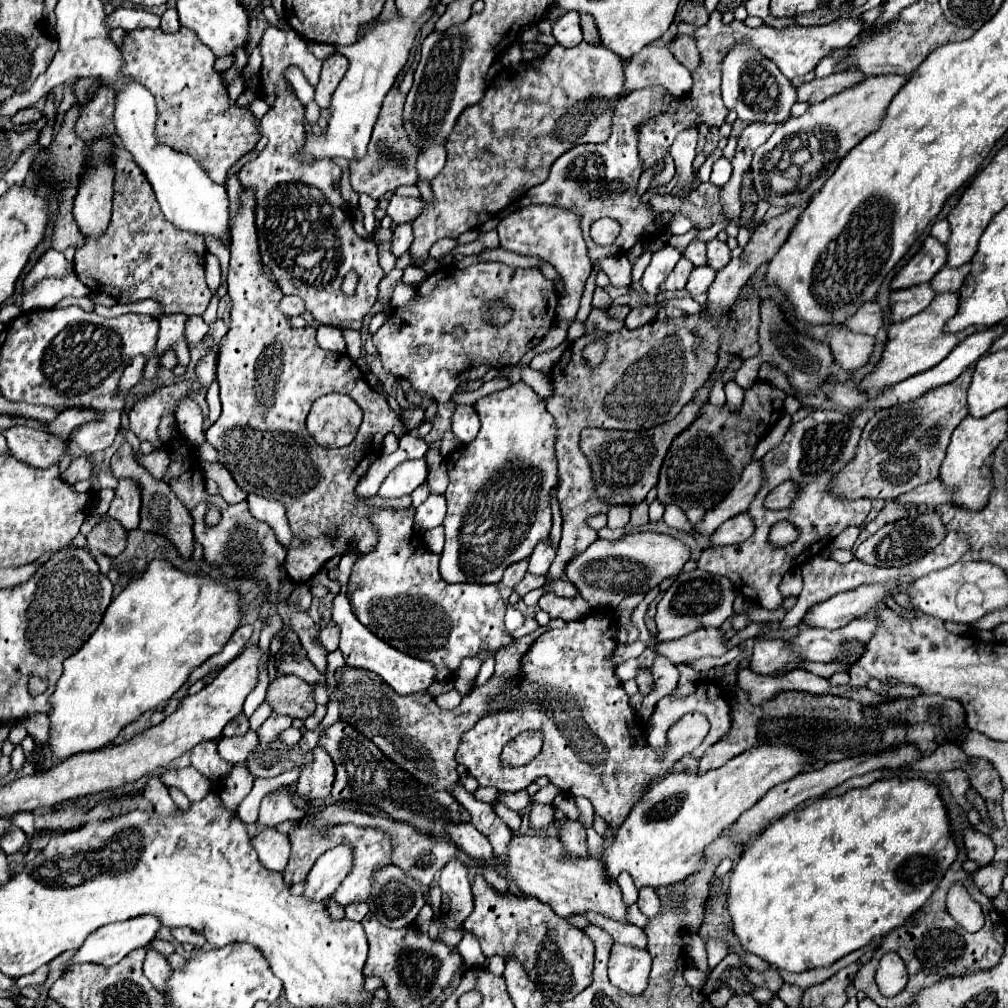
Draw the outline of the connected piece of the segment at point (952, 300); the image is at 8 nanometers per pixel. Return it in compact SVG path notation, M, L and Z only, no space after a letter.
M947 292L947 294L937 294L933 298L933 302L929 304L929 308L925 308L923 312L915 314L909 320L891 324L887 330L887 344L883 350L883 356L879 360L879 364L873 368L873 372L869 376L865 376L859 382L859 390L881 390L885 386L893 386L913 374L919 374L923 370L933 368L935 364L939 364L953 348L955 344L959 344L963 338L967 338L969 334L977 332L975 328L967 328L959 334L947 334L943 332L945 322L955 316L959 306L959 294L957 292Z

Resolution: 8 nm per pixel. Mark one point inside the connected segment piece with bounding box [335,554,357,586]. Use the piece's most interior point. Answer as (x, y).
(347, 561)

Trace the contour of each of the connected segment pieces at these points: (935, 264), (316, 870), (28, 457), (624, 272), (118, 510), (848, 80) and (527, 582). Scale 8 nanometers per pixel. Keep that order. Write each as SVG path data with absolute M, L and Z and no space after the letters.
M927 236L915 256L895 274L889 288L903 290L915 284L929 282L943 266L945 266L945 246L939 244L935 238Z
M341 844L325 852L311 868L305 880L303 896L311 902L325 902L343 882L343 878L349 874L351 866L353 866L353 856L349 846Z
M13 426L5 430L5 440L11 454L35 468L49 468L59 464L67 450L67 442L53 434L33 430L27 426Z
M609 256L605 260L599 262L599 268L609 276L611 286L617 288L629 288L631 284L631 262L627 260L627 256Z
M119 480L115 498L107 514L115 518L127 532L131 532L139 526L139 506L141 506L141 492L137 482Z
M859 68L845 70L841 74L833 74L827 78L815 78L813 82L797 86L799 102L809 102L809 104L821 102L833 94L843 92L843 88L851 88L853 84L859 84L861 80L867 80L867 78L865 78L865 74L861 74Z
M525 574L525 578L515 586L515 592L523 598L527 592L535 590L535 588L541 588L545 584L545 576L533 576L533 574Z

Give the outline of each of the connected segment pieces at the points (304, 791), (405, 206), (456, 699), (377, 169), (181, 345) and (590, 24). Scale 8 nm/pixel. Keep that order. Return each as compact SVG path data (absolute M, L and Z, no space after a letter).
M317 746L313 750L313 760L305 764L305 768L301 770L297 794L311 800L323 800L329 796L333 780L335 780L335 764L331 756L325 752L325 748Z
M395 196L389 200L387 206L387 216L391 216L391 220L395 224L405 224L405 222L413 222L419 212L423 210L425 202L421 198L405 198L405 196Z
M451 690L451 692L445 692L445 694L437 696L435 702L439 704L439 708L455 708L461 702L461 694L457 690Z
M391 88L387 94L379 120L373 128L373 136L367 148L367 154L361 160L351 160L349 170L351 170L351 186L357 194L369 194L371 198L379 200L383 198L385 192L399 188L399 186L413 186L417 184L417 156L419 148L411 144L409 136L405 136L403 128L403 104L405 104L405 94L399 92L399 88Z
M173 314L173 316L161 316L159 318L159 334L157 334L157 346L155 346L155 356L159 352L163 354L165 350L173 348L177 352L179 364L187 366L189 364L189 348L185 340L185 314Z
M579 12L579 16L581 16L583 40L589 42L589 44L599 44L599 32L597 32L597 26L595 26L595 22L593 22L593 16L583 14L583 12Z

